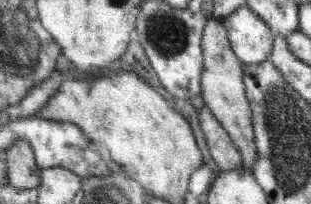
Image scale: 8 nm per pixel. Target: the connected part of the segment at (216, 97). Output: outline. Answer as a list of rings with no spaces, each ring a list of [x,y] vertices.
[[[211,18],[207,21],[202,32],[203,70],[200,87],[204,106],[221,123],[226,133],[231,137],[242,156],[243,167],[252,170],[252,164],[257,160],[254,130],[252,127],[251,109],[244,91],[242,76],[244,75],[242,63],[232,51],[231,43],[225,27],[220,19]]]

